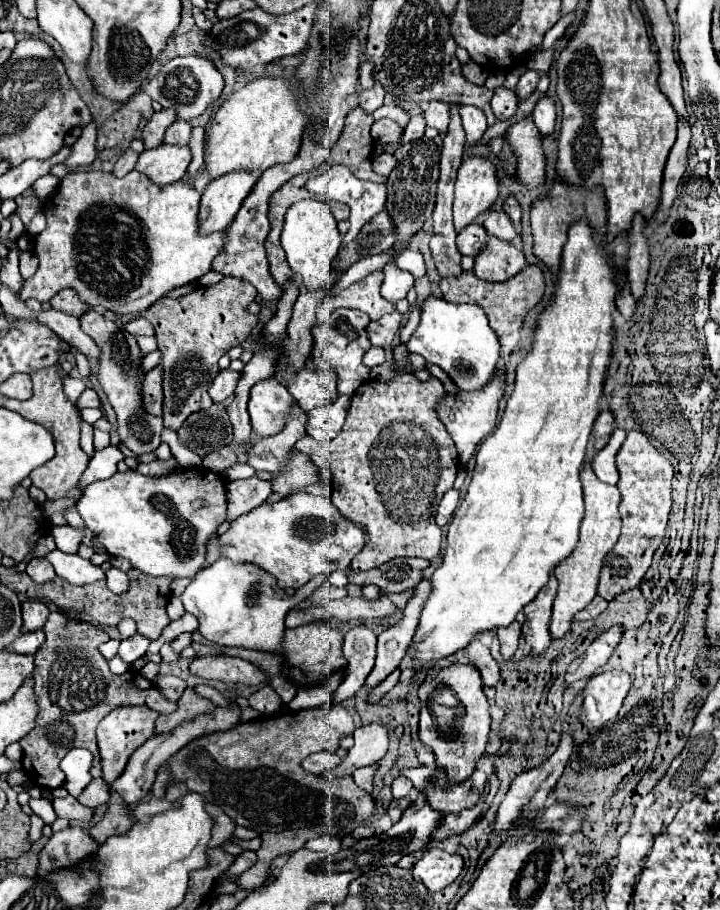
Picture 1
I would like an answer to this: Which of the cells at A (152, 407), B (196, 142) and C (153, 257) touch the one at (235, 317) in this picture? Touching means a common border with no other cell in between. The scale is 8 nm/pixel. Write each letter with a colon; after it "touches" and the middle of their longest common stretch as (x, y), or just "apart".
A: touches (161, 388)
B: apart
C: touches (153, 304)

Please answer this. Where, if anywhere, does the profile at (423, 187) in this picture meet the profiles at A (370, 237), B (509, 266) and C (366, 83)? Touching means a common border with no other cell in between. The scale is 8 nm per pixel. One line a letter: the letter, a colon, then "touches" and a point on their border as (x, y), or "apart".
A: touches (393, 226)
B: apart
C: apart

